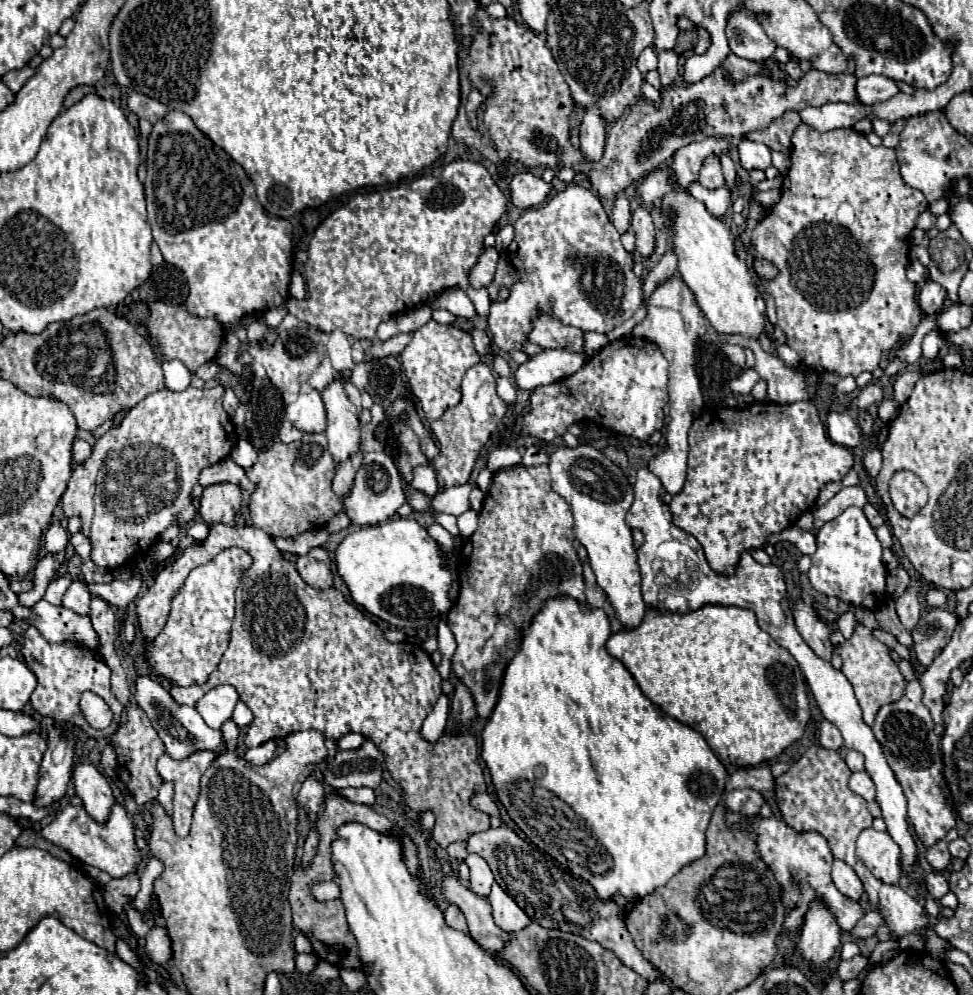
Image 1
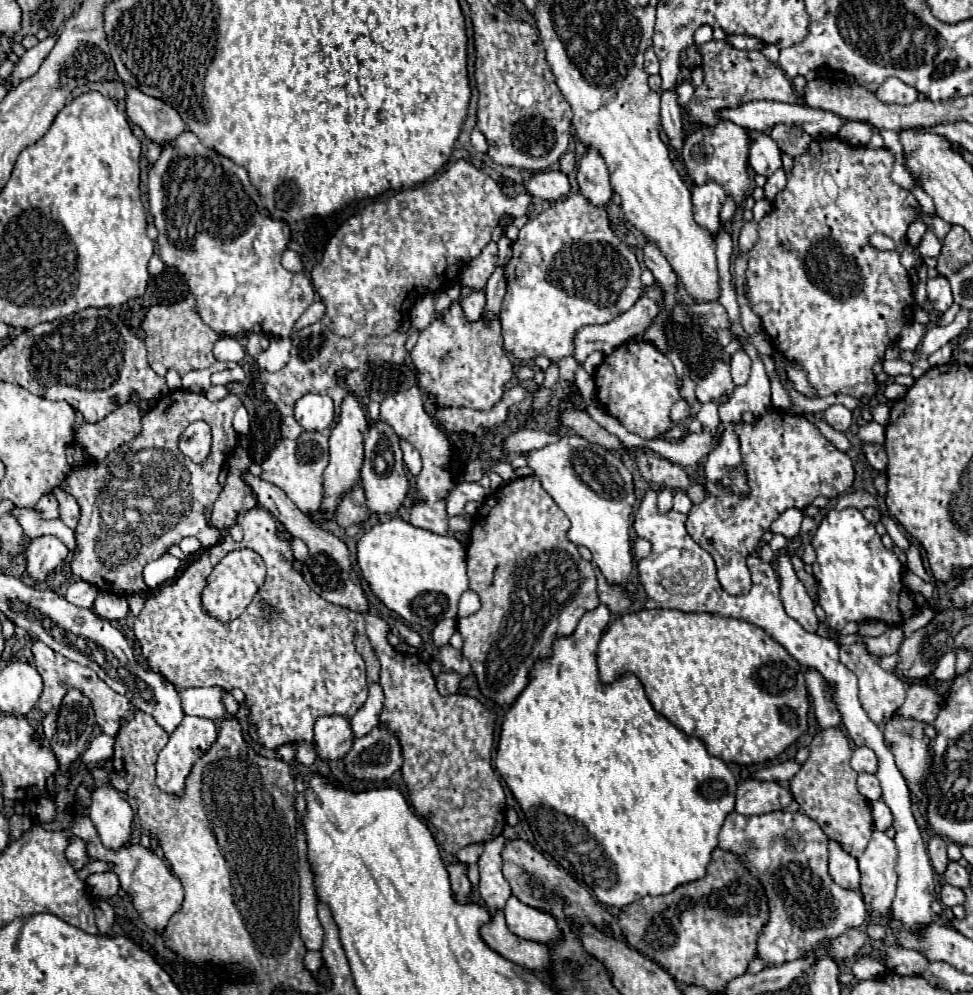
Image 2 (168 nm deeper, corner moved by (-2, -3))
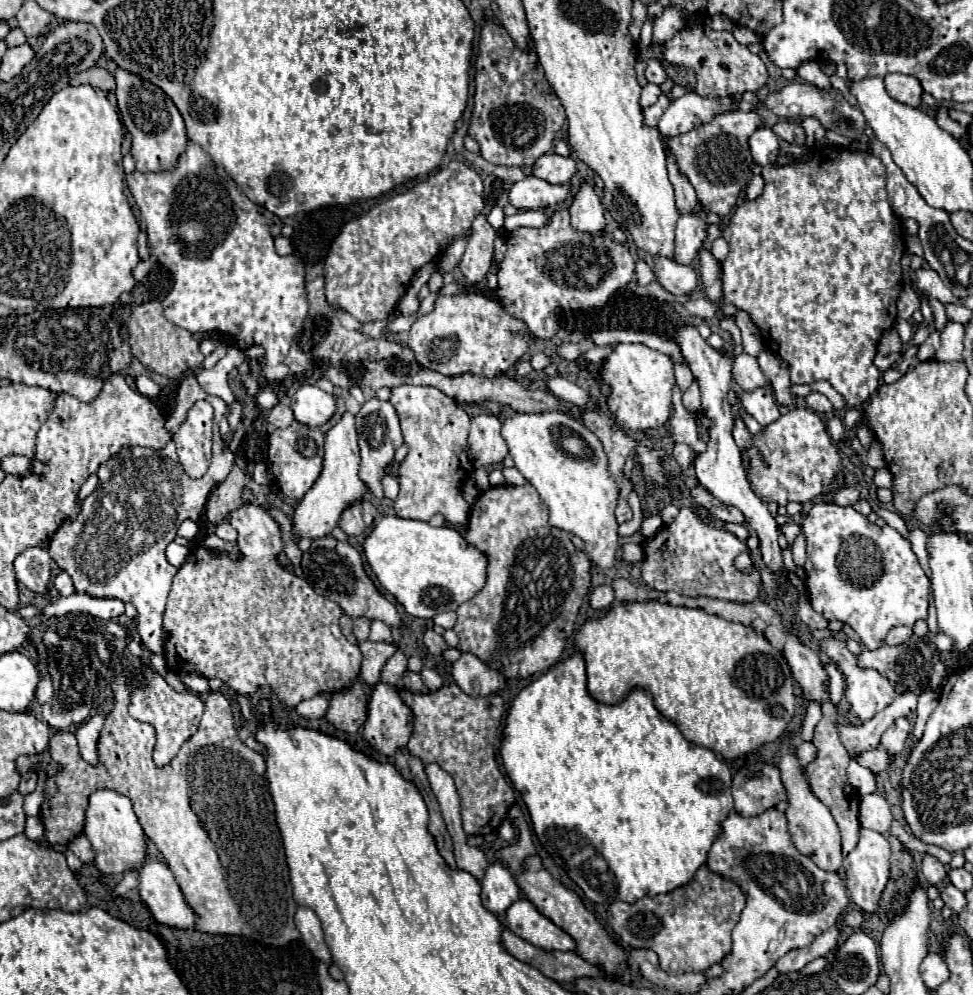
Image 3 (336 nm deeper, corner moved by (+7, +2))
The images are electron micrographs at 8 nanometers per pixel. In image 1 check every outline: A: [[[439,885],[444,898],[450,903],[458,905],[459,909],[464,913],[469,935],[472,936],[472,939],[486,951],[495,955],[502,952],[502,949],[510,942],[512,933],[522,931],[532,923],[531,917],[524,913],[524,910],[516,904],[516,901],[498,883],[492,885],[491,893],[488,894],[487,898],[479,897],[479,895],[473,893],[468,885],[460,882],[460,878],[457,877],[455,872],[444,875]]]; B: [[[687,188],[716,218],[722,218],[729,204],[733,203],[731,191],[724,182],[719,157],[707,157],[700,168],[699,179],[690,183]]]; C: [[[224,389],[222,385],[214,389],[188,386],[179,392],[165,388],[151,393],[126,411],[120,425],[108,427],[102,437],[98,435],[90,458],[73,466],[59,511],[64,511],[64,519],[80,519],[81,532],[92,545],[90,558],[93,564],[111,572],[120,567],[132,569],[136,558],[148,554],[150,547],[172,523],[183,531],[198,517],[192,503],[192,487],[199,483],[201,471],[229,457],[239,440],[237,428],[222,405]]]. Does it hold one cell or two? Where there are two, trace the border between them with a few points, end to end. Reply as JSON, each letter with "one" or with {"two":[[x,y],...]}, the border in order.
{"A":{"two":[[487,898],[492,909],[493,920],[510,934]]},"B":{"two":[[697,181],[709,189],[718,188],[725,184]]},"C":"one"}

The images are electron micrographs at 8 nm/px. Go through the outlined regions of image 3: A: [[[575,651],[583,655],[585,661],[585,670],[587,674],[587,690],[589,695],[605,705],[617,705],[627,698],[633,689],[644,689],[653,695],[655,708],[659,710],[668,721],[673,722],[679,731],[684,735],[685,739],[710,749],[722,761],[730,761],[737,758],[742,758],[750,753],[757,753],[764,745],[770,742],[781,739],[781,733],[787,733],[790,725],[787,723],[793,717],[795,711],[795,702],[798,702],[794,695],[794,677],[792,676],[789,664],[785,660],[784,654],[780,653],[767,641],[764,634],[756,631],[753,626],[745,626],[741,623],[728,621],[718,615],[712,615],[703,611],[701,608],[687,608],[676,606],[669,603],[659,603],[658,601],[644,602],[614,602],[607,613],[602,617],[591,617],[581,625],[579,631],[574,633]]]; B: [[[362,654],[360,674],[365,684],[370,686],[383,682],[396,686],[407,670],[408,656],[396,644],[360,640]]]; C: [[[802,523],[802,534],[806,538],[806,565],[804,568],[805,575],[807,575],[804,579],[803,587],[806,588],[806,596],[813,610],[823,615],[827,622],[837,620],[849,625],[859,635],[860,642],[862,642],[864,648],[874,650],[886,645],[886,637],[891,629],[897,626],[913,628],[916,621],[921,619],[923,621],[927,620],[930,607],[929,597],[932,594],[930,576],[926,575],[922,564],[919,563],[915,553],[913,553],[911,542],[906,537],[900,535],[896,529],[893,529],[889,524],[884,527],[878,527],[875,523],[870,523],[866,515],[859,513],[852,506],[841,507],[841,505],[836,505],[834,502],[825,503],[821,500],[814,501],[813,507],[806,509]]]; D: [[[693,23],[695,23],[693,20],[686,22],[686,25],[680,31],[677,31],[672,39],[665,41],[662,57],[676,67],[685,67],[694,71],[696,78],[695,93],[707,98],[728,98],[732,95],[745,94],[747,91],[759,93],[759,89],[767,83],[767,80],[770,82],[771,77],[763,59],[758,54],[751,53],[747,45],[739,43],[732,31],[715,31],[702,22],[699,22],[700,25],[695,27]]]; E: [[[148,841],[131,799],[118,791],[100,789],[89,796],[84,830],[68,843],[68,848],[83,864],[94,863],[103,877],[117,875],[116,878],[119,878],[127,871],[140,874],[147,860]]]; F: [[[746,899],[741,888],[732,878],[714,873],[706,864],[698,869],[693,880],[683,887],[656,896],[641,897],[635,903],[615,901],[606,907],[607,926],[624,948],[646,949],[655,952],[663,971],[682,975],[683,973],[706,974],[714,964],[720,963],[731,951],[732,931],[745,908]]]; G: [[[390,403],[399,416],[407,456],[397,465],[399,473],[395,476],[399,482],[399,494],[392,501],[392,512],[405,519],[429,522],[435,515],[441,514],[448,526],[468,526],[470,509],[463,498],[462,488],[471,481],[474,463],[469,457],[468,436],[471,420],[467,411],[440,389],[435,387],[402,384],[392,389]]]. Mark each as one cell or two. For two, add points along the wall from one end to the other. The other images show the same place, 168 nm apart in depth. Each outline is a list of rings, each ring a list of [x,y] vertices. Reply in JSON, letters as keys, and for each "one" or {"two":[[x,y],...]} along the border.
{"A":"one","B":{"two":[[397,647],[380,668],[380,681]]},"C":"one","D":"one","E":{"two":[[82,834],[90,843],[94,854],[93,862]]},"F":"one","G":"one"}

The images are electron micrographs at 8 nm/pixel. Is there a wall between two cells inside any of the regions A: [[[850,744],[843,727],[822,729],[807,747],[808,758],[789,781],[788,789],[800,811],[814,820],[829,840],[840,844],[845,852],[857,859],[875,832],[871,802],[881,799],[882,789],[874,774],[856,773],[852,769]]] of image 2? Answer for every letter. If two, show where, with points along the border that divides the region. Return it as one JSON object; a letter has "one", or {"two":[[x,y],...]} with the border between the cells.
{"A":{"two":[[859,773],[856,776],[856,788],[870,803]]}}

